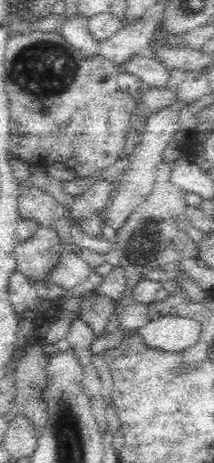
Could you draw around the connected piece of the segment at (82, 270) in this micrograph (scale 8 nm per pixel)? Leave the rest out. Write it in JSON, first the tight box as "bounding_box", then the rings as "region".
{"bounding_box":[47,250,94,291],"region":[[[70,250],[59,257],[59,261],[47,281],[70,291],[94,273],[93,270],[94,268],[91,268],[80,257],[78,250]]]}

